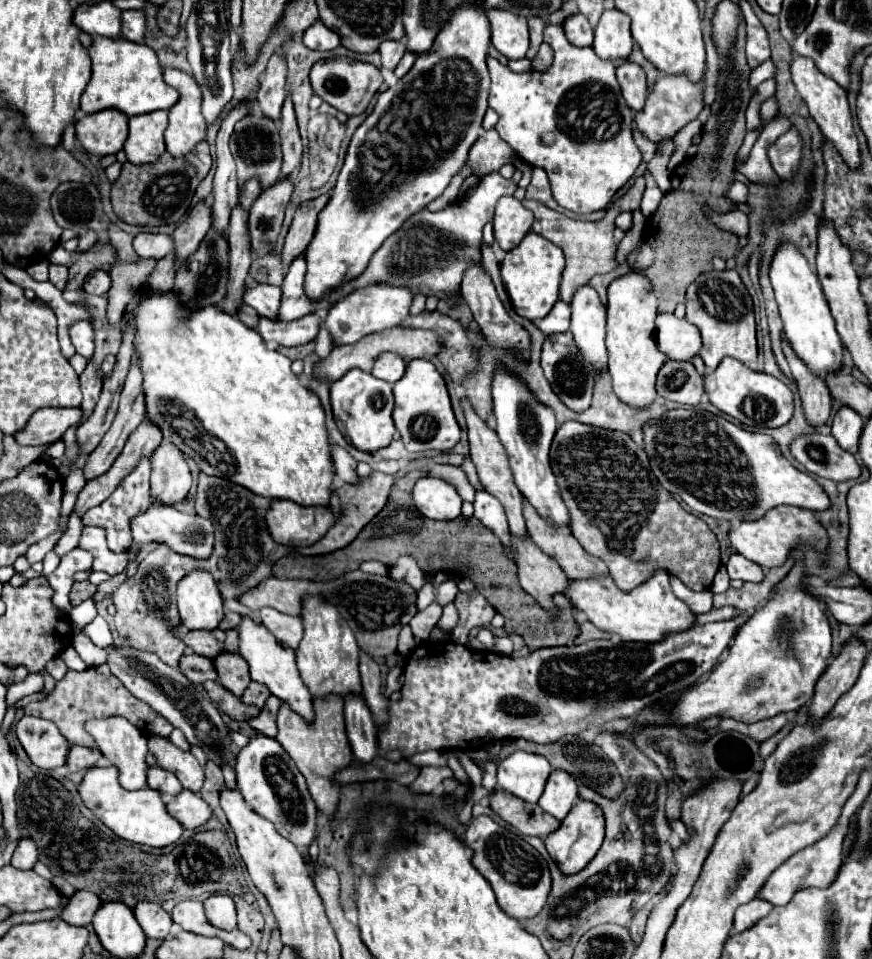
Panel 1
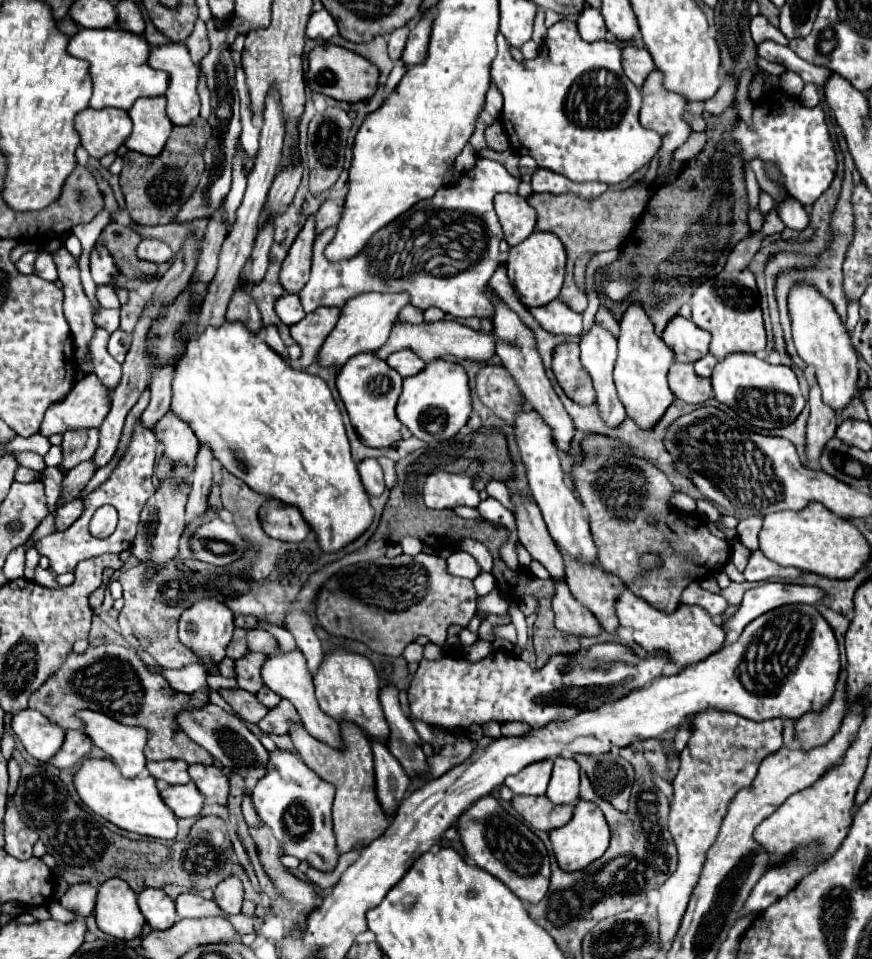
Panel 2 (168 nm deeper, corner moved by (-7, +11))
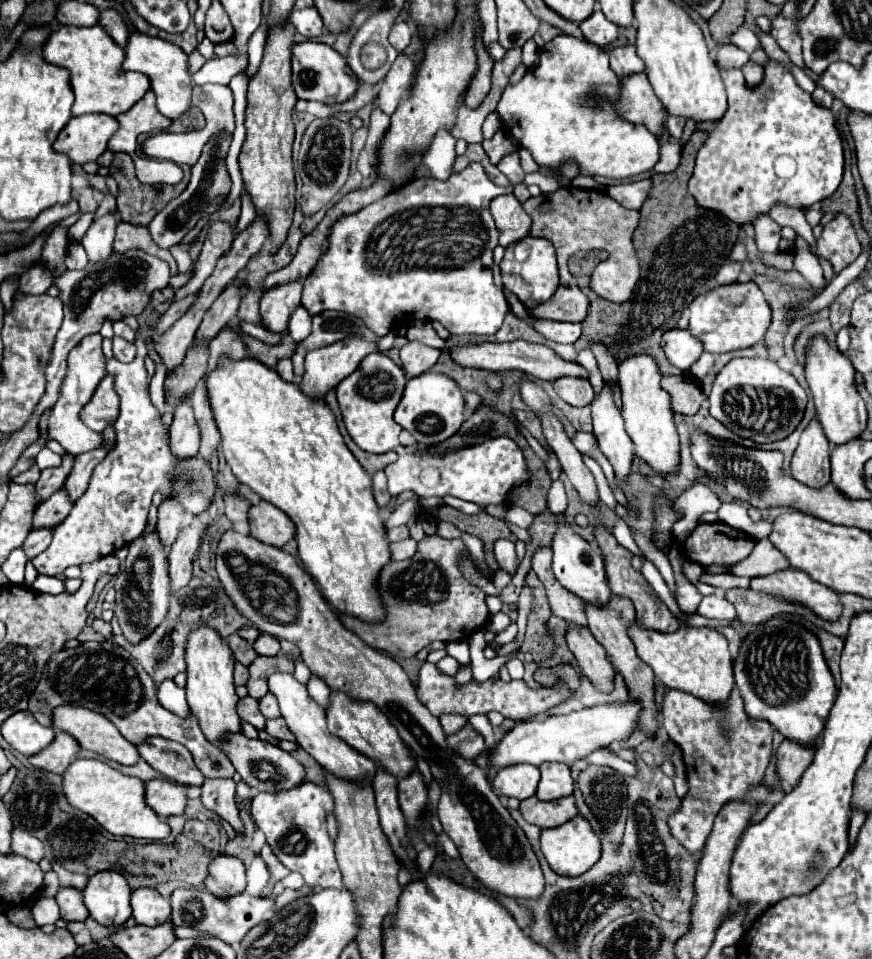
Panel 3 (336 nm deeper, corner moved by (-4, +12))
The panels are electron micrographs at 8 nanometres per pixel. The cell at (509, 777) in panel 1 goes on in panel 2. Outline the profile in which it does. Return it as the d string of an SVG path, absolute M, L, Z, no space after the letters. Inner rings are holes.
M551 760L535 762L535 764L525 766L519 774L505 778L503 784L507 784L517 796L541 796L547 790L551 768L553 768Z

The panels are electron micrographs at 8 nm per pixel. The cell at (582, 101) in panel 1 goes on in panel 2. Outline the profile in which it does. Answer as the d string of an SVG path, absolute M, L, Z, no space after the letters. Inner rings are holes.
M561 20L551 26L543 44L543 54L525 62L513 60L505 36L497 34L497 56L491 66L491 78L505 98L501 122L511 148L521 156L533 156L539 168L549 168L573 182L597 180L611 186L627 180L633 172L649 164L661 148L661 136L639 124L641 94L623 74L621 48L609 40L583 42L571 20Z

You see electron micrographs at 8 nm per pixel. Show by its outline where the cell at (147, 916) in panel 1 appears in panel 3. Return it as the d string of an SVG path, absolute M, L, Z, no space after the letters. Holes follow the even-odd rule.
M140 887L132 891L132 917L140 925L156 927L162 925L170 919L172 907L166 897L162 897L156 889L150 887Z

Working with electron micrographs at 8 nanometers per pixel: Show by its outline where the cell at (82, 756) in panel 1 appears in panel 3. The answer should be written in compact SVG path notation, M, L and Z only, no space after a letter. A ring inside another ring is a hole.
M56 731L56 739L46 749L32 755L28 761L38 769L46 769L62 775L68 769L68 765L76 759L78 751L80 751L80 745L74 737L70 737L70 733Z

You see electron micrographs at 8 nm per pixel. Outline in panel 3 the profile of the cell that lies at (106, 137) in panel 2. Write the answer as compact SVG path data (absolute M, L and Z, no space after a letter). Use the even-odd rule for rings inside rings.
M80 115L72 117L60 131L54 149L64 151L72 163L84 165L96 161L106 149L110 137L118 131L118 119L112 115Z

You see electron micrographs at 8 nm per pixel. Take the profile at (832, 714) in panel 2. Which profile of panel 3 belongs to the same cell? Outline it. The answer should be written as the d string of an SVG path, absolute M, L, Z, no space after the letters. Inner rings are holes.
M782 741L782 745L776 751L776 759L778 759L778 777L788 783L788 785L796 785L802 777L802 773L808 769L808 765L812 763L816 753L816 747L812 745L800 745L796 741Z

